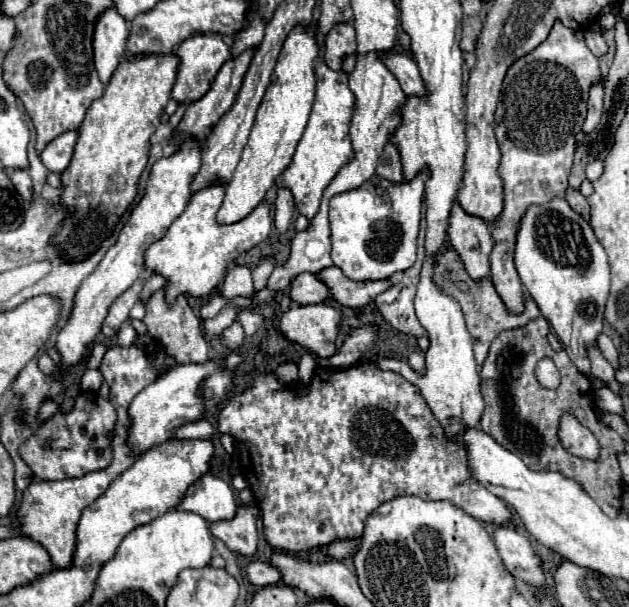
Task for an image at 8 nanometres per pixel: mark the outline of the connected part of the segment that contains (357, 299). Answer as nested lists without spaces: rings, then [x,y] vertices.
[[[327,267],[319,273],[319,279],[327,283],[331,295],[347,307],[365,307],[375,299],[375,295],[387,291],[391,287],[389,279],[379,281],[353,281],[341,273],[339,267]]]

